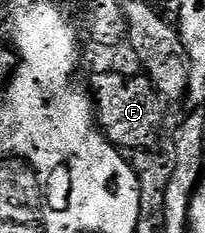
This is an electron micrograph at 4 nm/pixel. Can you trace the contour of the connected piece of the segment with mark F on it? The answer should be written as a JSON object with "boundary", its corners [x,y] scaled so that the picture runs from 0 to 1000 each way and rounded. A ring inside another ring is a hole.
{"boundary":[[[493,300],[449,378],[449,421],[493,567],[551,622],[595,644],[668,644],[688,618],[746,601],[766,545],[795,524],[785,498],[790,416],[707,318],[590,330]]]}

